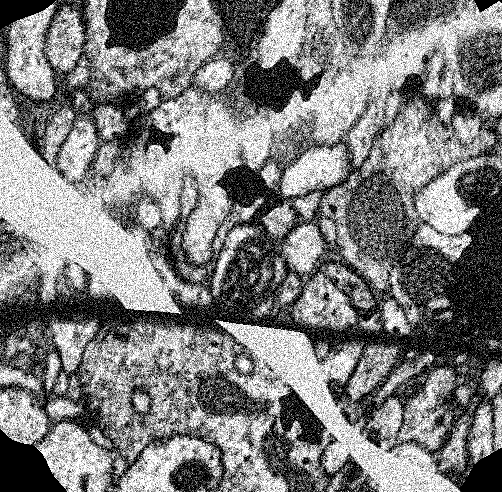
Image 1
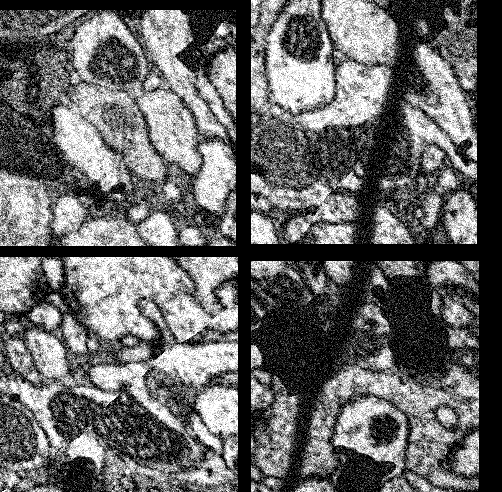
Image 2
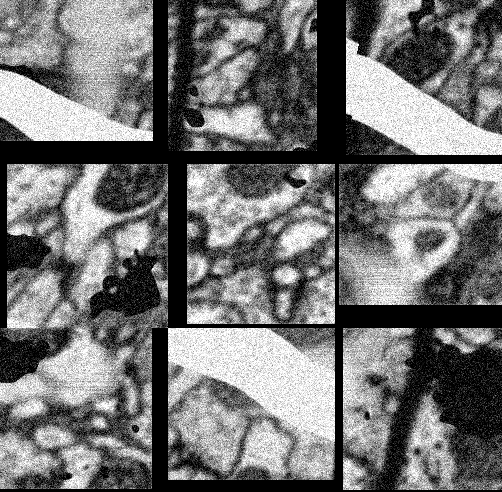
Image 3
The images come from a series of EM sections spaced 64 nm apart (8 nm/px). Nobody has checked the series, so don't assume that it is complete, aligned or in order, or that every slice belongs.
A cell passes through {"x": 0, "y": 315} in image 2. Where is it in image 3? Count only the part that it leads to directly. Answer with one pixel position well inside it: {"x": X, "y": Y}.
{"x": 223, "y": 265}

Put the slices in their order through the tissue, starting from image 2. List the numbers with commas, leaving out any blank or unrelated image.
2, 1, 3

